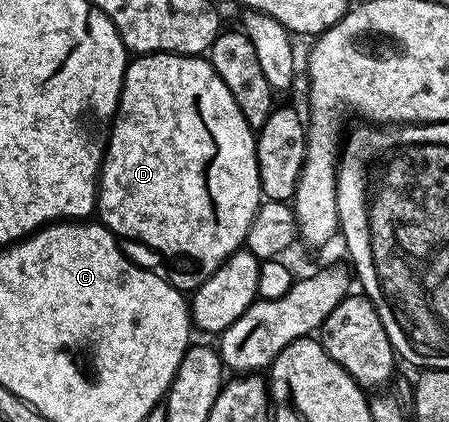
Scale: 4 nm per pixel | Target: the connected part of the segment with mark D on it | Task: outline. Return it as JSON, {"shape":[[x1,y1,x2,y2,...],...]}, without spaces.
{"shape":[[149,52,139,54,128,63,123,75,123,89,119,95,119,108,115,112,115,120,111,123,111,136,107,140,107,152,103,156,103,168,99,172,99,190,97,193,97,216,106,228,116,237,127,240,140,240,148,244,155,252,160,252,165,259,171,260,169,279,174,288,184,294,194,293,196,288,229,259,234,252,244,247,247,231,257,214,261,203,259,190,259,171,257,170,256,129,245,122,245,114,241,114,241,106,233,102,233,94,229,94,229,86,221,82,217,70,213,70,210,59,198,56,178,56,176,52]]}

